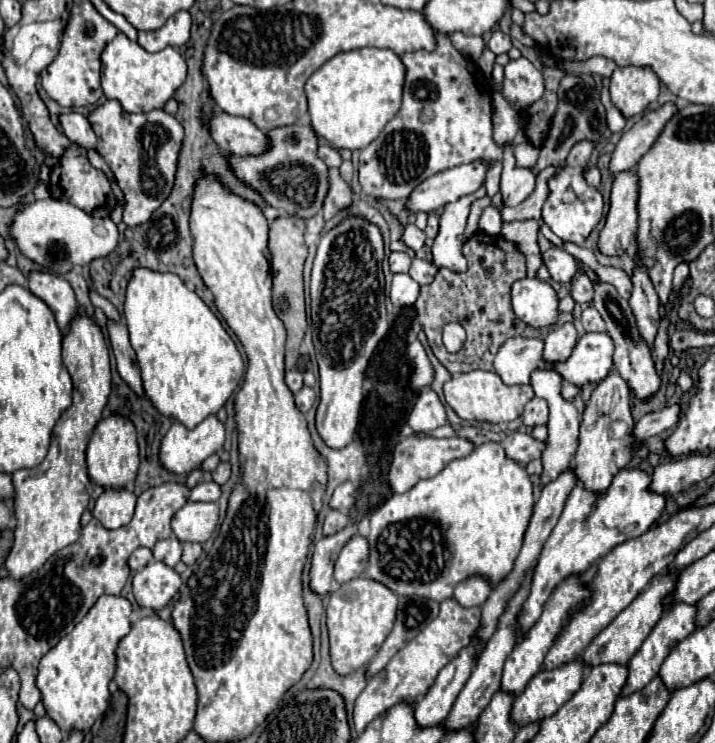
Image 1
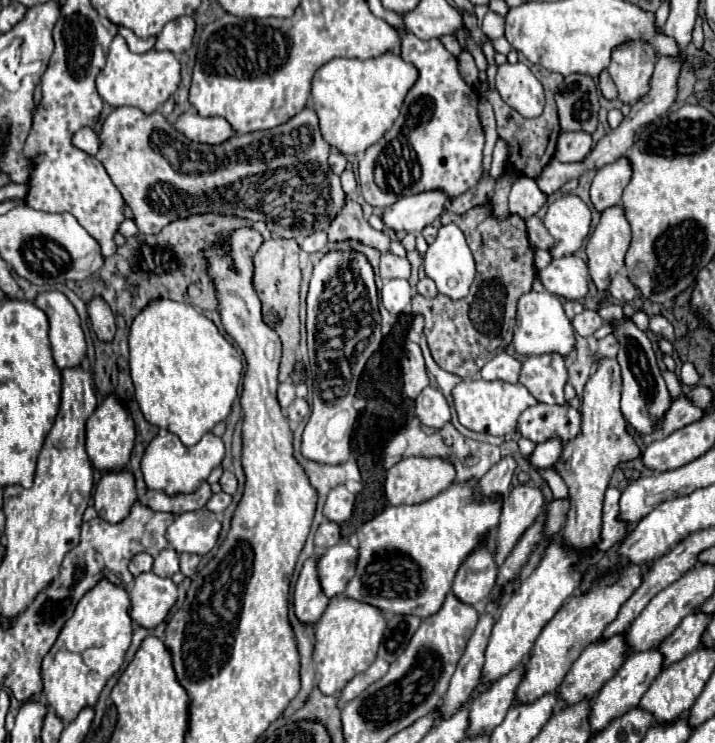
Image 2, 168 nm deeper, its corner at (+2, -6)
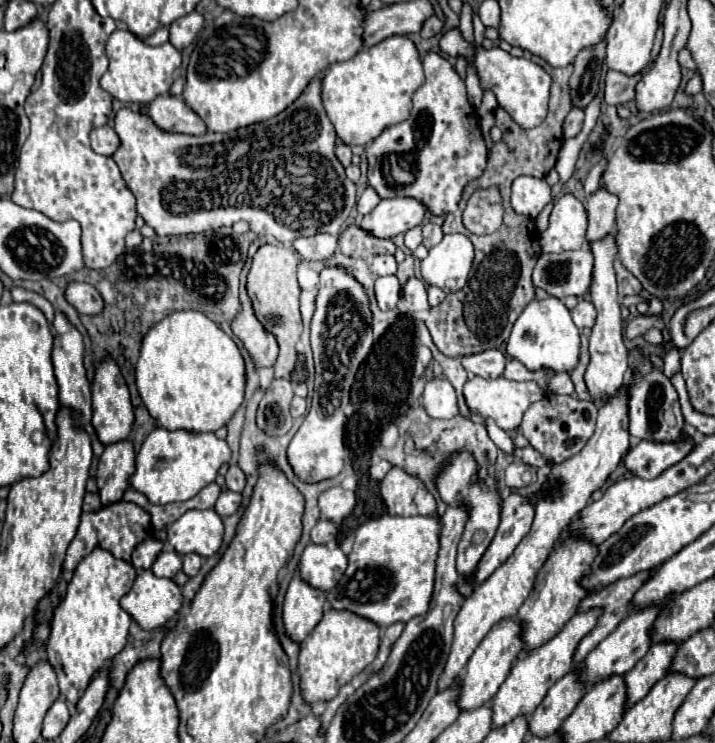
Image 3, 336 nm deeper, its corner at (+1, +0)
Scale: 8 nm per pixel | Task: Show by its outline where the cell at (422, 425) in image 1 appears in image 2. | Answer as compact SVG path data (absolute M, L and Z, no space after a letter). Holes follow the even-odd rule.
M426 387L416 399L416 415L422 425L440 429L450 421L450 407L446 397L436 387Z

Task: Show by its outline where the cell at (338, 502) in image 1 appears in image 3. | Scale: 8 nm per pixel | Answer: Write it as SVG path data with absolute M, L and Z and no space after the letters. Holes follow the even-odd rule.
M331 487L319 495L319 509L321 515L333 523L341 523L355 507L355 493L345 491L343 487Z

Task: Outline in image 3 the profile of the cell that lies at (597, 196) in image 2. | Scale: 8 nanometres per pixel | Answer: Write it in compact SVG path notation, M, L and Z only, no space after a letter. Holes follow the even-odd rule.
M599 185L597 191L587 197L587 215L589 215L587 241L601 239L603 235L615 229L617 201L619 199L615 199L615 195L611 195L603 185Z

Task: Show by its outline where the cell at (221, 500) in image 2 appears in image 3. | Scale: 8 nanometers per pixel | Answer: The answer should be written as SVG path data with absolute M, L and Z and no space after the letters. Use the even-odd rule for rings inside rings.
M221 491L217 503L215 503L215 511L223 517L223 515L231 515L237 511L241 503L241 493L235 493L235 491Z

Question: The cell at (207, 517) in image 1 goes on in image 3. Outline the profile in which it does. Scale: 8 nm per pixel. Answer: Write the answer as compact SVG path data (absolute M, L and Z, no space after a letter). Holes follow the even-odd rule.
M215 509L187 511L175 523L167 527L169 543L179 553L197 553L211 557L217 553L223 541L223 523Z

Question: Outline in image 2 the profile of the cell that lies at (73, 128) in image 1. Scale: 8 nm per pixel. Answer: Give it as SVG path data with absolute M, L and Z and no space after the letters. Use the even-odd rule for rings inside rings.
M86 127L86 129L80 129L76 135L74 135L74 145L82 151L86 151L88 155L96 155L98 149L100 149L100 137L94 129Z

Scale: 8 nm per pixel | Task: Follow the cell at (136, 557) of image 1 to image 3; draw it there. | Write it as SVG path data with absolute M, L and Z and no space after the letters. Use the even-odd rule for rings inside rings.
M149 537L147 541L139 543L139 547L135 547L133 559L131 559L135 571L139 573L139 571L143 571L143 569L149 569L149 567L153 565L153 561L157 559L157 555L159 555L161 549L163 549L163 543L157 541L155 537Z

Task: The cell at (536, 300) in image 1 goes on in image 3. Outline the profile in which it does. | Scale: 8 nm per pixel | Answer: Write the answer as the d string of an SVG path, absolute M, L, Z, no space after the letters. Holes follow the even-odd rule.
M533 299L513 325L511 337L507 341L507 353L527 365L531 371L541 367L549 367L557 373L569 371L579 361L579 329L575 327L567 307L559 299Z

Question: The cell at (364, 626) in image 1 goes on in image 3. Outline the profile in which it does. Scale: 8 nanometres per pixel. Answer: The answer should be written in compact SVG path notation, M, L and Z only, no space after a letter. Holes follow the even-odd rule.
M329 607L313 633L303 641L299 653L299 673L305 701L331 701L341 689L341 685L349 683L375 659L377 649L379 627L375 627L375 623L363 619L361 615L351 615L351 611L331 611Z

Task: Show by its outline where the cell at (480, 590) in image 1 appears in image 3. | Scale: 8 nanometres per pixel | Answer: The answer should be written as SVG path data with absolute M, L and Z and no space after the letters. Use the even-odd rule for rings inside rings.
M459 453L459 455L453 455L453 459L449 461L449 467L445 467L437 477L439 495L447 505L469 505L471 507L469 521L467 521L465 533L457 549L457 571L461 579L471 579L471 571L475 571L475 563L479 563L479 559L483 557L483 551L487 551L499 527L499 493L495 487L489 487L487 483L477 481L475 473L477 469L475 469L473 457L469 453Z

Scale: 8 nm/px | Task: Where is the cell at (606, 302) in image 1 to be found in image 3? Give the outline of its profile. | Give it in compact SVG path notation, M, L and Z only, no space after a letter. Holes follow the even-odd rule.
M631 349L631 379L627 383L627 407L629 407L629 433L637 439L651 439L651 441L675 441L683 431L683 415L679 409L679 397L675 387L671 385L669 377L659 371L653 361L641 351Z

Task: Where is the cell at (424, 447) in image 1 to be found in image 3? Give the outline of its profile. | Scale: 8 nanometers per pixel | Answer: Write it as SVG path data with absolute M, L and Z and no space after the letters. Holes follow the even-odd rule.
M393 467L381 481L381 497L391 515L437 515L433 495L417 475Z

